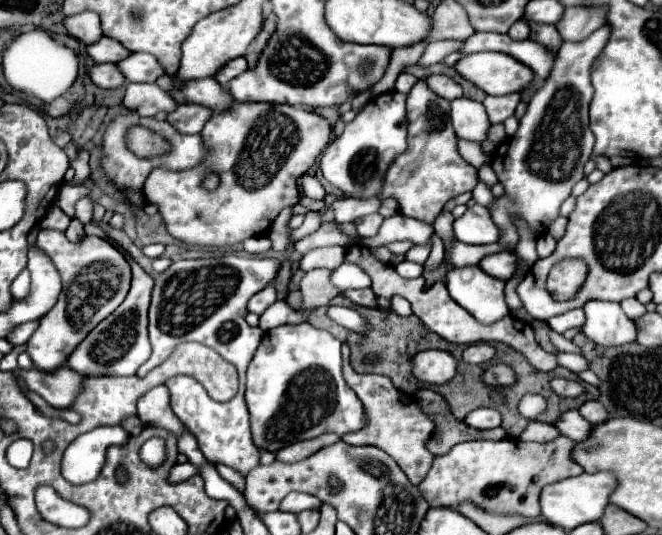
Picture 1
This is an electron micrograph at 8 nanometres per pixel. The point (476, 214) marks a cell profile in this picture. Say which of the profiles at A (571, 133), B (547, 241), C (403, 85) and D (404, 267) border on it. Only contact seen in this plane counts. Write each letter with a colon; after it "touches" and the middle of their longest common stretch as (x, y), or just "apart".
A: touches (496, 224)
B: apart
C: apart
D: apart

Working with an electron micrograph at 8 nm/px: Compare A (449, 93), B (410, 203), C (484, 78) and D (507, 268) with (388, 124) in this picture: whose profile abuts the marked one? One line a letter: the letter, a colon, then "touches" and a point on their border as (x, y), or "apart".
A: apart
B: touches (402, 151)
C: apart
D: apart

